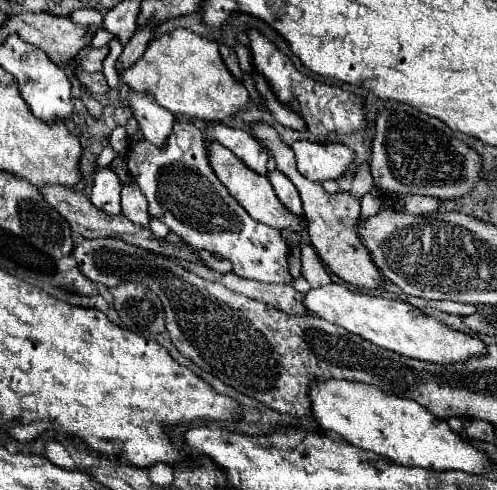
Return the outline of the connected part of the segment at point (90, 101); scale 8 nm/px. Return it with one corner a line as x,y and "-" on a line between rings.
83,92
81,100
85,102
85,106
87,106
87,110
89,110
89,114
91,114
93,118
101,118
101,114
103,114
103,106
101,106
101,102
97,102
89,92

